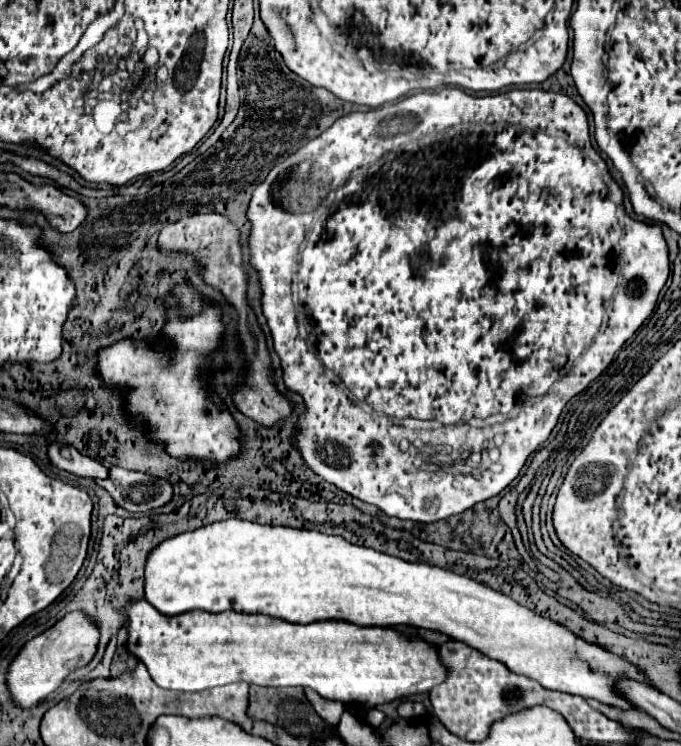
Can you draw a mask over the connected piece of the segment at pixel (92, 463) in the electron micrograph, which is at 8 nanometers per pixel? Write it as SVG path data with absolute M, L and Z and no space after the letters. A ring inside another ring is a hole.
M49 443L49 459L59 469L69 471L77 477L89 477L89 479L109 477L109 469L103 467L97 459L81 455L75 447L69 447L63 443Z

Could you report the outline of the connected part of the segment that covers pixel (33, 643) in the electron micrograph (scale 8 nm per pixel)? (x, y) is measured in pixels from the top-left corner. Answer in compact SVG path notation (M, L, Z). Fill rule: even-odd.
M85 611L67 613L51 629L27 641L25 647L19 651L19 655L13 659L7 673L7 685L15 703L21 707L35 707L37 703L41 703L49 693L53 693L63 683L63 679L69 673L87 665L93 659L97 645L99 645L97 621L89 617Z

